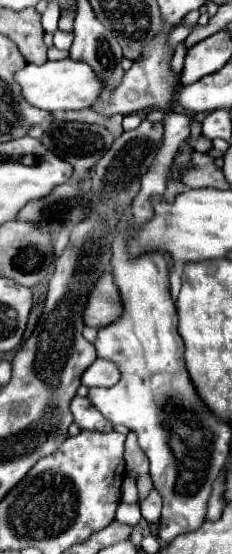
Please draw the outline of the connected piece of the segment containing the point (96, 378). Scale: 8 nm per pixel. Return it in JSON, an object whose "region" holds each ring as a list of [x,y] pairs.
{"region":[[[95,360],[81,376],[81,384],[87,388],[93,386],[115,386],[119,382],[119,370],[109,360]]]}

